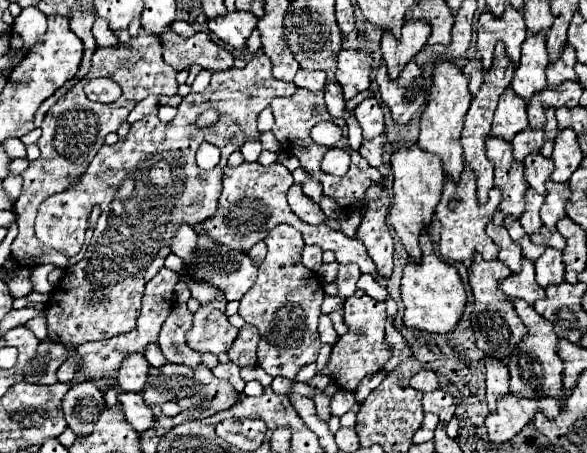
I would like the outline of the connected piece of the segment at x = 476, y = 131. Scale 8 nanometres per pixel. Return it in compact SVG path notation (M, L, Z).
M496 44L496 50L494 50L494 62L492 62L492 68L488 70L488 74L484 76L484 82L478 90L478 94L474 96L472 104L470 104L470 110L466 112L466 122L464 122L464 130L462 130L462 148L464 148L464 156L466 156L466 162L470 164L472 172L476 174L476 184L478 184L478 190L476 190L476 196L478 196L478 202L480 204L486 204L488 202L488 192L492 188L492 180L494 180L494 164L486 158L486 138L490 136L490 126L492 126L492 116L494 116L494 110L496 110L496 104L498 104L498 98L500 94L506 90L506 86L512 82L512 76L514 76L514 64L510 62L510 58L506 56L504 52L504 44Z

